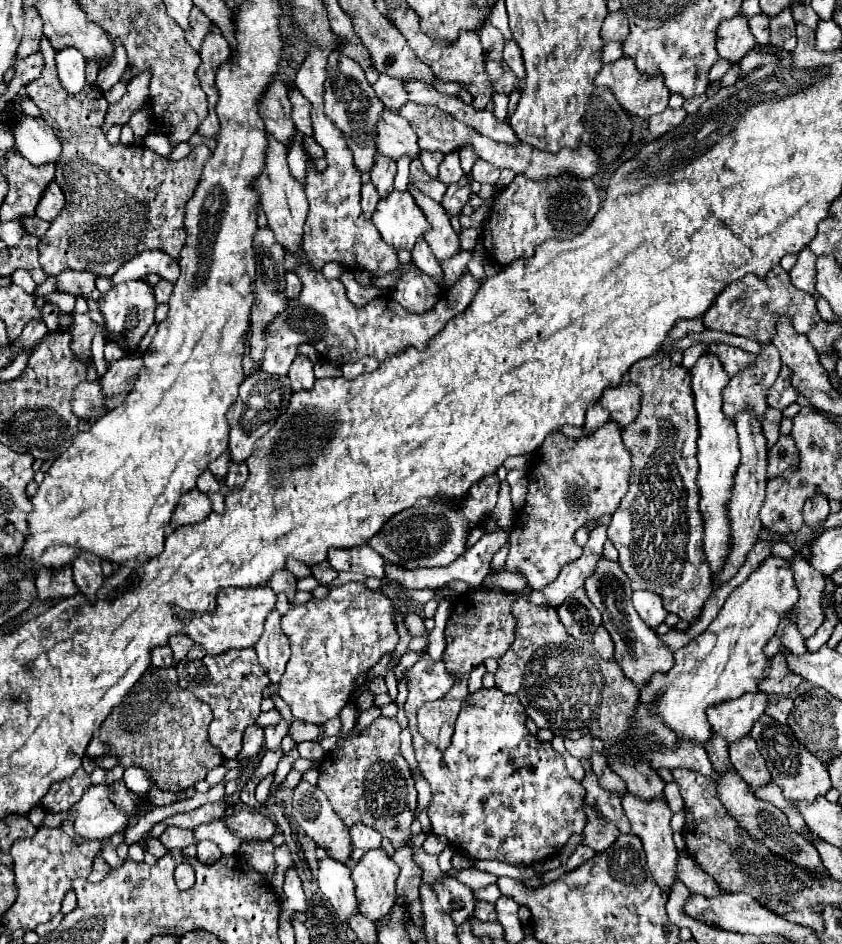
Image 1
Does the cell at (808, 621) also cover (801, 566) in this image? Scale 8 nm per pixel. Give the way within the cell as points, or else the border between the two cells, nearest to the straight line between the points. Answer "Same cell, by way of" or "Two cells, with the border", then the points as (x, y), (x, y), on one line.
Same cell, by way of (807, 594)

